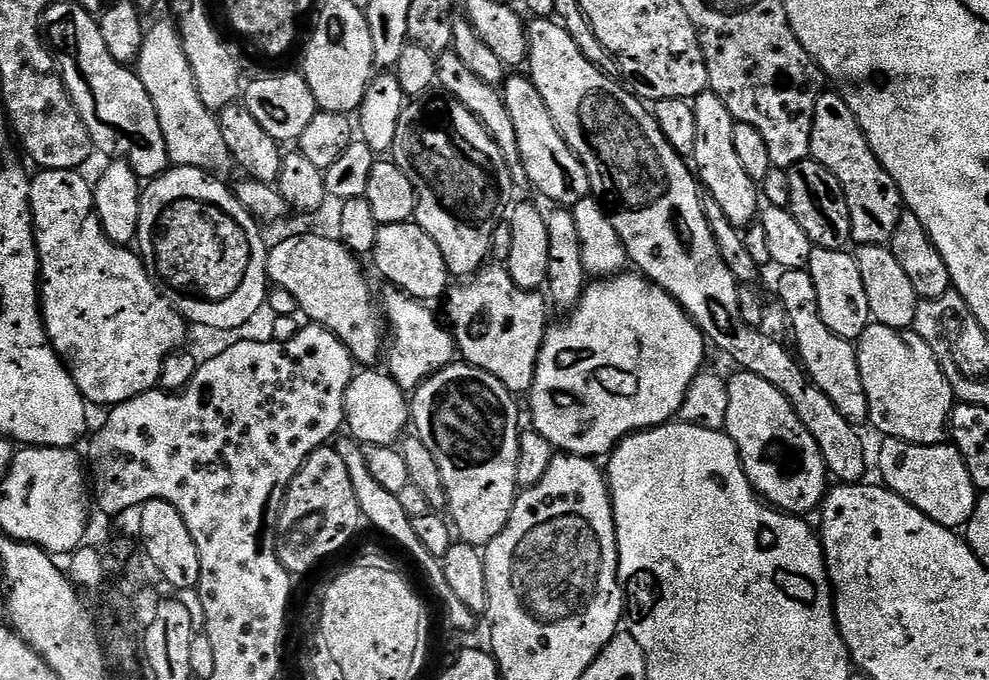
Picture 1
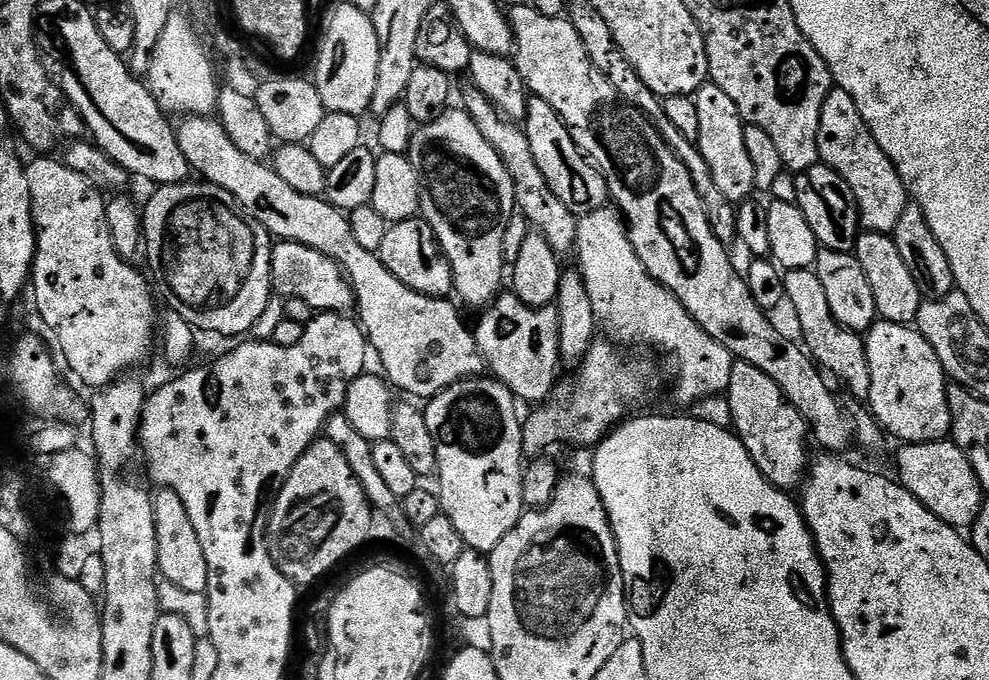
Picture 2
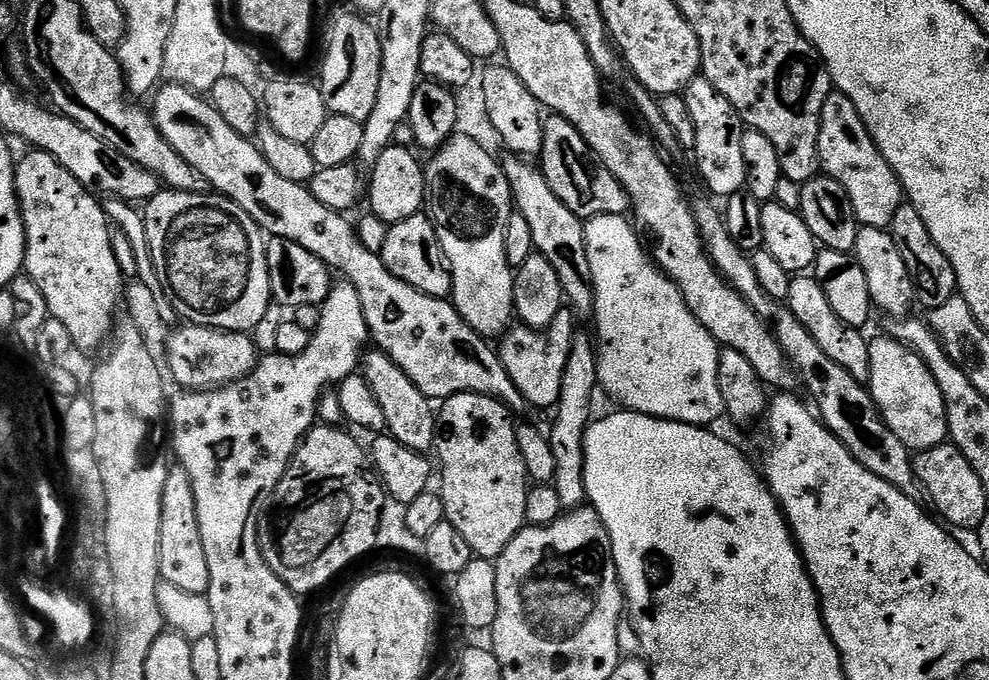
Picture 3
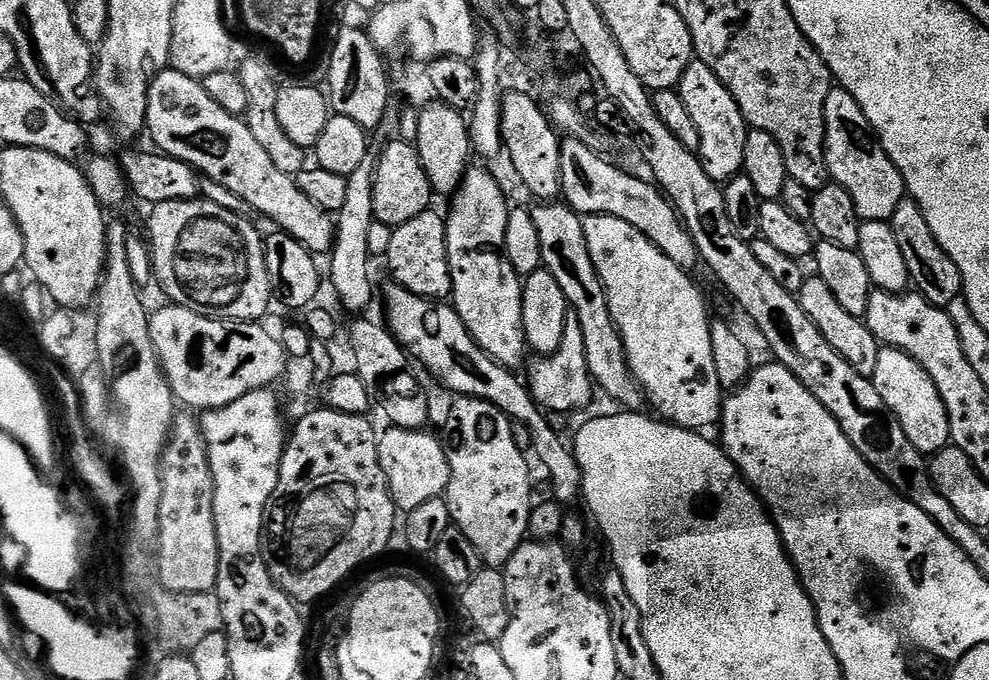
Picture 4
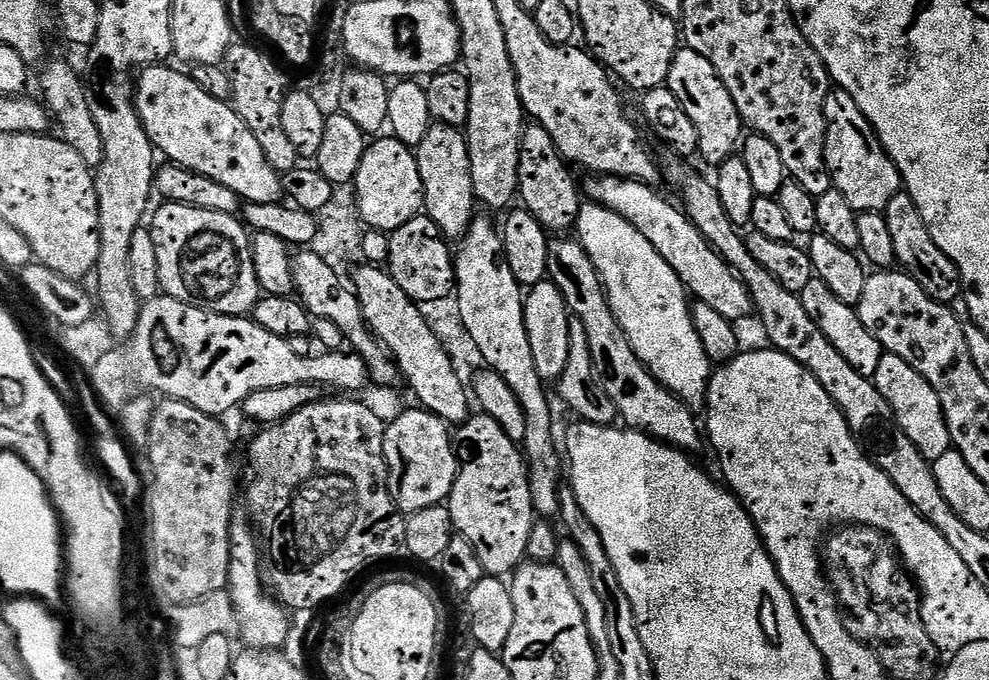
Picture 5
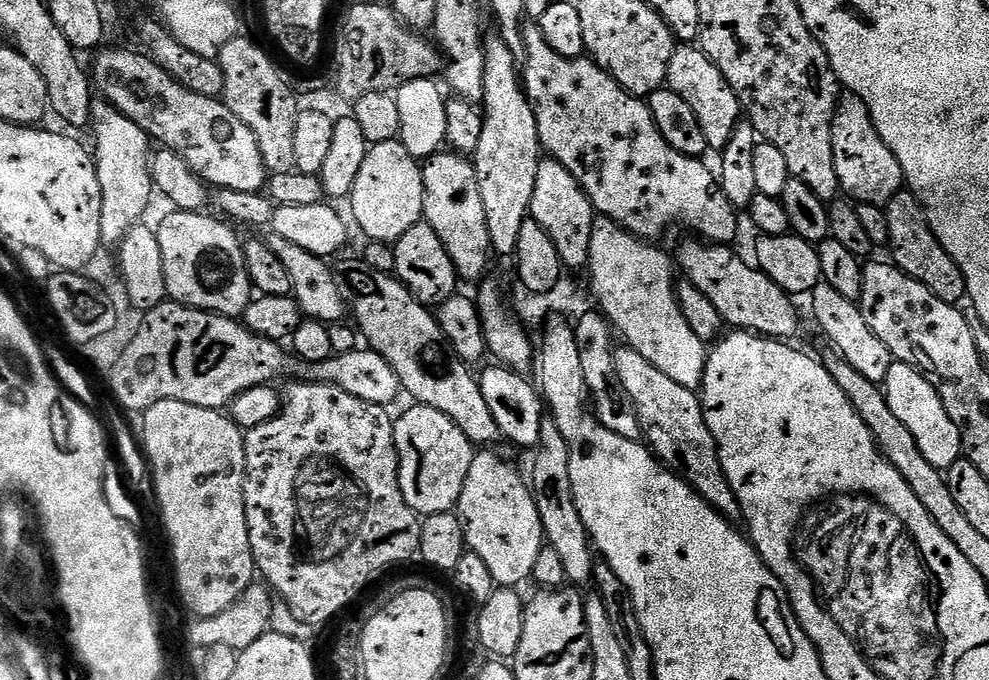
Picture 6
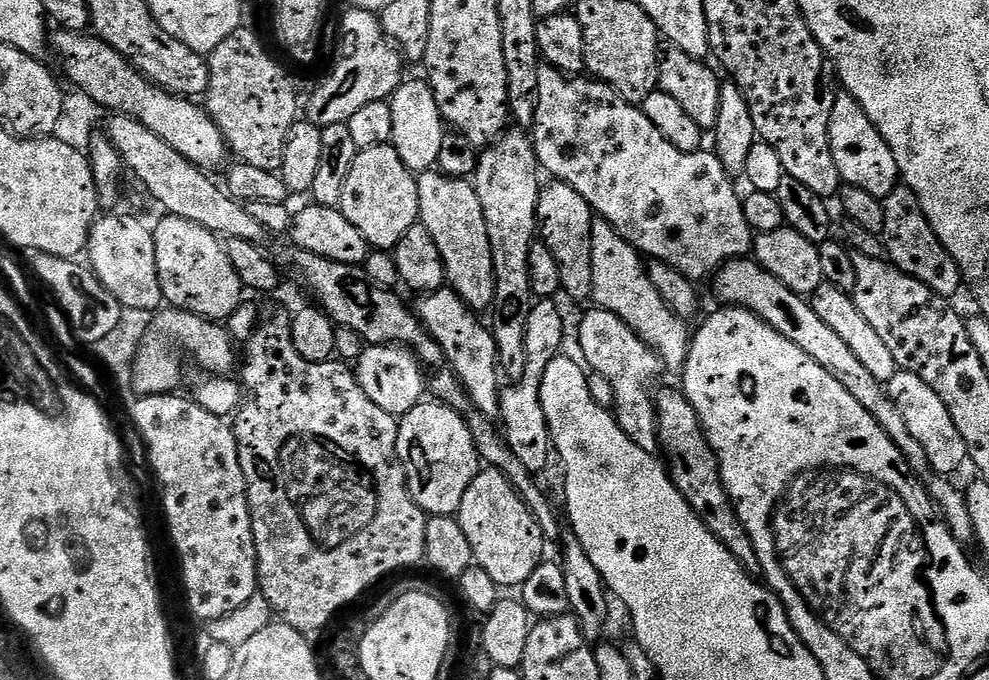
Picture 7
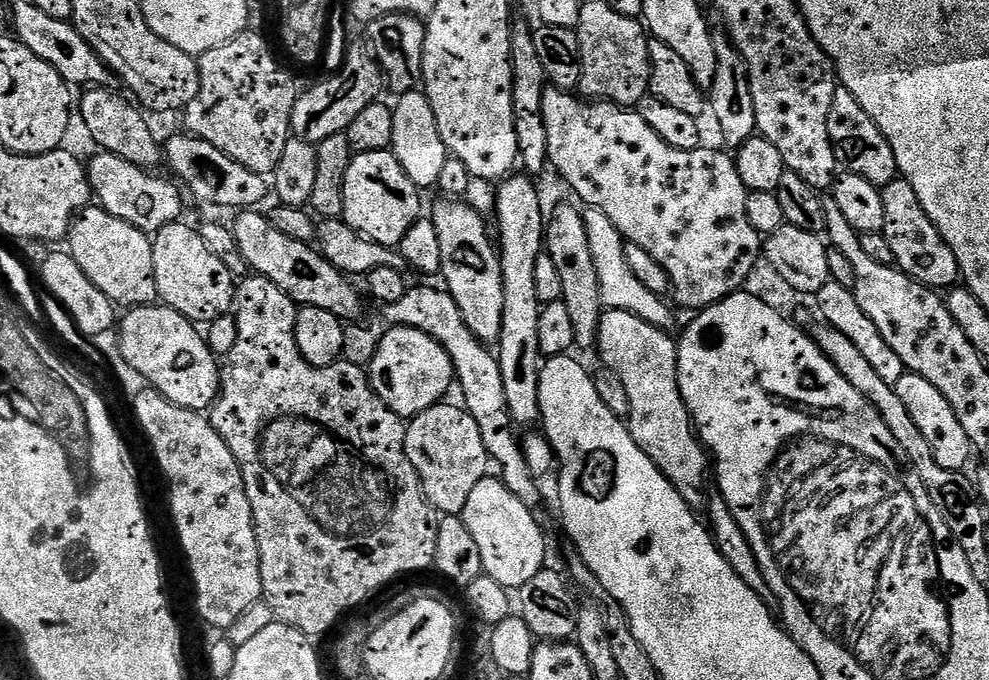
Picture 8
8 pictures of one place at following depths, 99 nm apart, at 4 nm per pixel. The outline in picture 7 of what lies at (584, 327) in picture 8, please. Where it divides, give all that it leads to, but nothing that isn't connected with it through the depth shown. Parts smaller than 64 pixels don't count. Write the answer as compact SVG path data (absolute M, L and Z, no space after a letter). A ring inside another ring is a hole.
M560 180L545 183L540 190L536 226L539 239L554 254L562 278L560 287L563 295L572 300L592 300L594 290L594 262L592 261L592 207L574 190L574 186Z

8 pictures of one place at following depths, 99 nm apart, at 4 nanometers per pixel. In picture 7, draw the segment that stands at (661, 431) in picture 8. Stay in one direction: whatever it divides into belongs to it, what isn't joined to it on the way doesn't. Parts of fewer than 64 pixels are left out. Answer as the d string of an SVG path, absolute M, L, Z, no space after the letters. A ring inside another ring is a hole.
M589 308L589 312L580 320L580 352L584 355L583 363L608 383L608 388L612 391L611 407L626 438L630 438L630 442L634 442L642 450L659 453L660 431L656 421L658 400L654 389L657 387L656 379L662 373L660 356L653 348L648 348L646 342L642 342L642 338L638 338L638 334L634 334L634 330L630 330L630 326L622 322L622 318L618 318L618 314L605 308Z

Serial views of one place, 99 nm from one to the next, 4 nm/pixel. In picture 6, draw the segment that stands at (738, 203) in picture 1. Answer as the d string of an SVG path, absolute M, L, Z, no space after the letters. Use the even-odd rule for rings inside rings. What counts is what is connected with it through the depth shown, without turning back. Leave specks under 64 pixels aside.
M684 42L672 52L666 84L679 96L686 98L690 110L694 110L699 124L702 125L702 131L706 134L709 149L723 150L726 142L730 142L736 125L741 123L742 109L740 99L726 82L722 70L718 70L718 66L714 66L714 62L699 46Z

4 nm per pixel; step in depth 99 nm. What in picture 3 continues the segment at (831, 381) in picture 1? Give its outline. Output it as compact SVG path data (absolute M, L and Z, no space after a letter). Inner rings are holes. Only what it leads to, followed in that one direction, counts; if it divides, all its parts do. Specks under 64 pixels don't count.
M793 275L786 303L794 314L794 318L798 318L798 322L802 322L802 326L806 326L806 330L810 330L810 334L814 334L814 342L818 342L818 346L822 346L823 352L830 358L834 358L834 362L838 362L838 366L842 366L842 370L850 370L850 374L854 374L854 378L859 384L867 385L870 378L869 337L864 337L865 333L861 329L842 322L842 318L838 318L838 314L834 314L834 310L826 298L826 290L822 290L815 275Z

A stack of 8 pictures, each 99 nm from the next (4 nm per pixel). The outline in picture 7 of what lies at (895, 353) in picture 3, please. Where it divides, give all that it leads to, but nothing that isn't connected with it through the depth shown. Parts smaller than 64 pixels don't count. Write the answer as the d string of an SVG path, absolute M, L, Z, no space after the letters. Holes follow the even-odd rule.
M898 370L894 378L886 381L886 387L888 396L894 402L894 406L898 406L902 419L906 421L910 434L914 434L922 450L926 450L928 464L935 475L951 477L953 475L951 472L956 472L963 464L969 463L966 442L962 442L958 426L954 426L954 418L950 410L946 410L946 402L942 402L942 398L938 398L938 394L934 394L934 390L930 390L930 386L926 386L926 382L918 378L918 374Z

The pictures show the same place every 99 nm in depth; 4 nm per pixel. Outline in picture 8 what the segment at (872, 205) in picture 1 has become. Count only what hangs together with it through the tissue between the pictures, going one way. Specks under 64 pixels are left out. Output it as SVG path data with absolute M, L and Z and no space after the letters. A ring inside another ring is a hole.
M843 86L837 87L834 102L830 102L828 129L830 142L836 151L836 163L844 172L858 174L858 178L866 178L866 182L879 189L897 179L894 150L890 150L882 130L878 130L870 114L862 110L858 98L854 98L854 94L847 92Z

